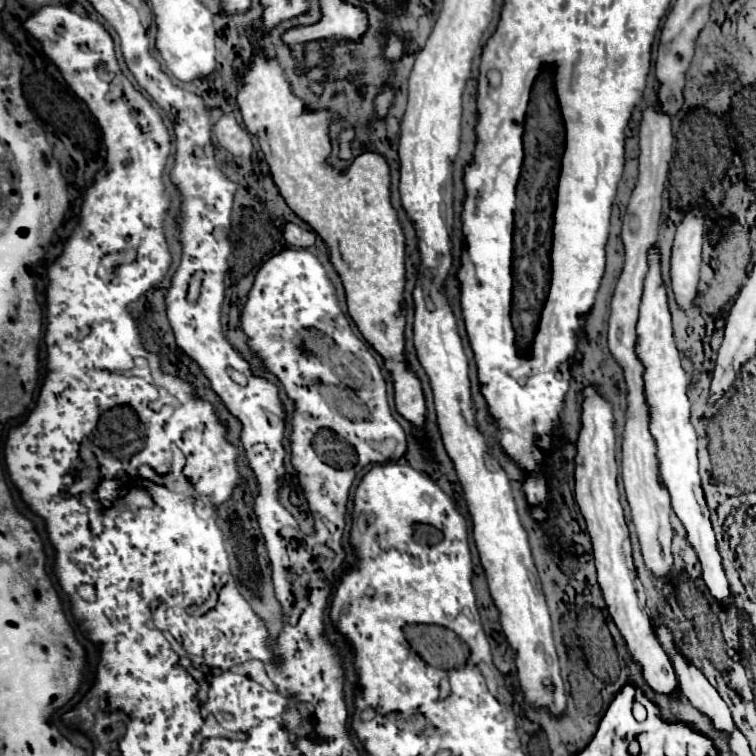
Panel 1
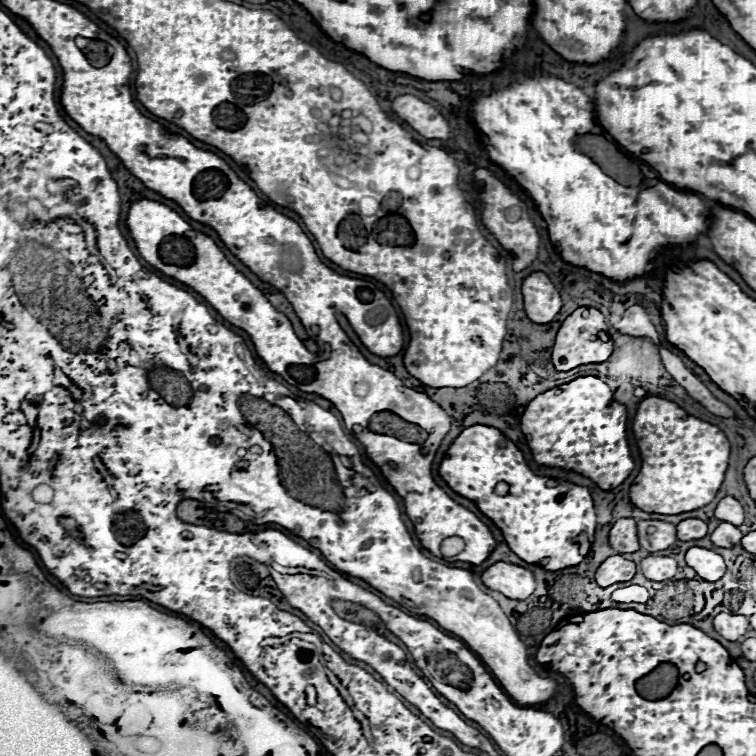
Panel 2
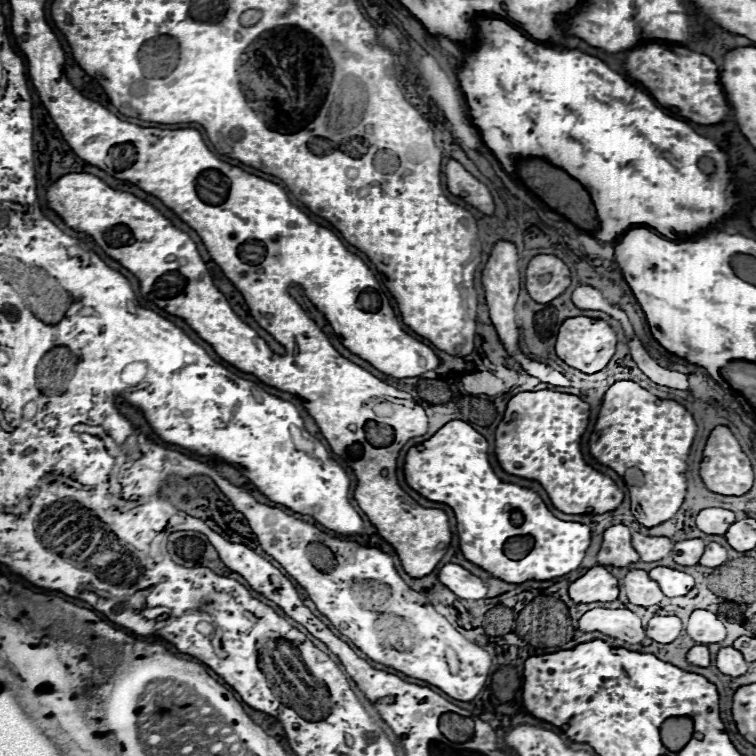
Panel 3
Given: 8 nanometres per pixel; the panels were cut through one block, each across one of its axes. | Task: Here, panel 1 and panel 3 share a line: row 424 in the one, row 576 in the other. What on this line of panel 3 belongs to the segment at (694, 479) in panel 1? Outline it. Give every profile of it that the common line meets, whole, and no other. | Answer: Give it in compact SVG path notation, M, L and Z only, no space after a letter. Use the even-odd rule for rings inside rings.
M658 566L650 570L650 578L656 580L662 588L662 592L670 598L674 596L684 596L692 586L694 586L694 578L684 572L684 570L674 570L668 566Z

